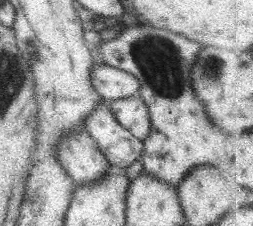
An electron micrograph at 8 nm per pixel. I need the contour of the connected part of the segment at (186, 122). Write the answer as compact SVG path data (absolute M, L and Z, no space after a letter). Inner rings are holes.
M129 27L119 37L95 44L93 48L96 50L92 57L101 57L105 65L126 71L139 82L137 95L147 106L151 128L142 140L140 160L145 172L176 187L193 167L220 164L225 156L227 135L205 117L201 103L189 87L189 67L201 49L199 43L167 29Z

